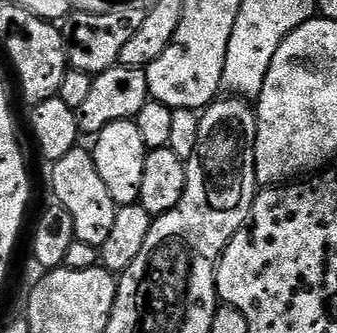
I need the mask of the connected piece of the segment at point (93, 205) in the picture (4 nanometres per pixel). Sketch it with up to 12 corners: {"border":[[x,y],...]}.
{"border":[[77,145],[50,164],[54,202],[76,239],[102,248],[116,205],[95,156]]}

